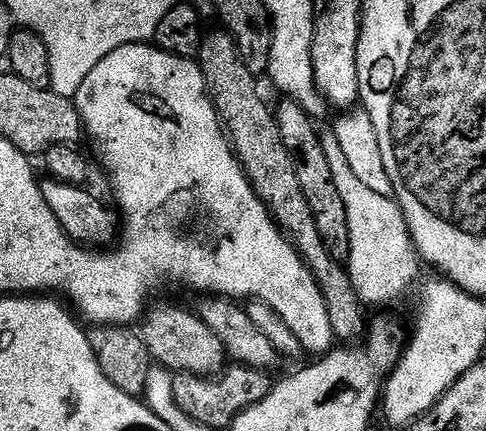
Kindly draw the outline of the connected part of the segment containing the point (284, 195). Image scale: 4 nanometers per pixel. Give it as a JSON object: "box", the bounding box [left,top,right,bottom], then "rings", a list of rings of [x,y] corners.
{"box":[199,27,367,343],"rings":[[[217,27],[214,33],[206,32],[201,42],[199,64],[205,80],[205,90],[209,92],[217,117],[221,120],[230,145],[233,146],[233,154],[237,157],[238,163],[244,167],[249,181],[253,184],[253,190],[259,195],[262,203],[267,206],[269,214],[277,222],[282,233],[295,246],[301,260],[312,271],[313,277],[317,281],[319,291],[327,305],[327,315],[331,317],[331,331],[334,338],[341,343],[360,342],[367,332],[367,317],[365,321],[364,313],[366,310],[363,308],[362,301],[357,298],[357,292],[349,278],[348,268],[342,262],[334,259],[327,251],[327,247],[323,247],[323,239],[319,239],[319,227],[315,227],[311,207],[307,203],[307,199],[303,199],[303,191],[299,187],[299,179],[295,175],[293,160],[287,151],[287,147],[283,147],[283,139],[279,135],[276,116],[271,112],[271,109],[265,106],[265,101],[261,98],[260,91],[257,90],[258,78],[253,77],[251,71],[247,71],[247,67],[237,50],[235,38],[221,27]]]}

